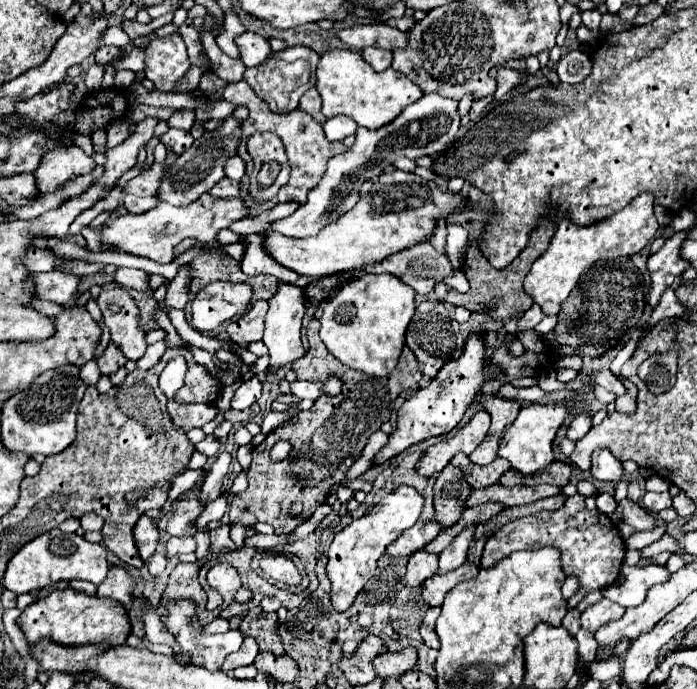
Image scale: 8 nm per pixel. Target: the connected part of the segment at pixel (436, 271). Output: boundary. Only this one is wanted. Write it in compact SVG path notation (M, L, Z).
M418 243L380 263L364 267L366 273L390 273L410 285L416 293L426 295L436 283L444 281L454 273L454 267L446 257L442 257L430 243Z

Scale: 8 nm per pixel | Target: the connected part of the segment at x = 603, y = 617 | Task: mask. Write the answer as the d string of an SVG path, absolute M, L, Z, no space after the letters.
M602 598L598 603L590 605L584 613L582 613L582 627L590 629L592 633L596 633L596 629L600 625L606 625L610 621L620 619L624 614L625 609L615 602L606 598Z

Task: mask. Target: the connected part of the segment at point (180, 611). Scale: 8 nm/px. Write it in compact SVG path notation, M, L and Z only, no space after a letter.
M178 599L174 603L168 605L168 615L164 619L164 629L168 633L174 635L176 643L180 645L182 653L186 657L190 657L190 661L194 665L200 665L200 667L206 667L206 669L212 669L212 671L218 671L224 657L232 651L238 651L244 637L238 633L238 629L230 629L222 635L208 635L202 631L202 625L196 621L196 603L192 599Z

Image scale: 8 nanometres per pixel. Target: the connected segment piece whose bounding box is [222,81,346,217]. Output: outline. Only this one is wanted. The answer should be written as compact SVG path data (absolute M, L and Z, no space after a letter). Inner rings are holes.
M238 81L238 83L232 83L232 85L226 85L224 93L222 93L222 99L226 101L234 101L236 105L246 105L250 109L250 117L244 121L242 125L242 141L238 145L238 155L246 161L246 139L252 135L252 133L260 133L260 131L272 131L276 133L282 143L284 143L284 149L288 153L288 161L290 161L290 167L292 167L292 175L290 175L290 181L288 185L284 185L278 193L276 199L264 203L264 205L258 205L254 209L248 209L248 215L250 217L256 217L260 215L262 211L278 205L278 203L288 203L288 201L296 201L300 205L306 203L306 195L310 189L314 189L318 183L320 183L320 177L324 175L324 169L326 169L326 163L330 161L332 155L338 155L338 153L344 153L344 145L340 141L328 141L324 131L322 131L322 125L318 121L312 119L312 115L304 113L302 109L294 109L292 113L284 113L284 115L278 115L278 113L272 113L268 109L268 105L264 105L254 93L252 93L252 87L246 83L246 81Z

